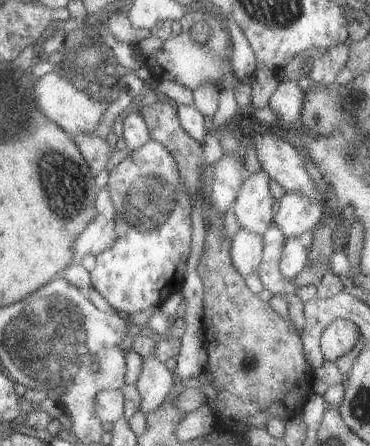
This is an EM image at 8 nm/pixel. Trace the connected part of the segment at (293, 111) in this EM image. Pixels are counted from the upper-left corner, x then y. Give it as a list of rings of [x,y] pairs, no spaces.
[[[286,79],[278,83],[267,102],[268,108],[276,114],[273,126],[288,129],[298,123],[302,101],[303,91],[295,80]]]

